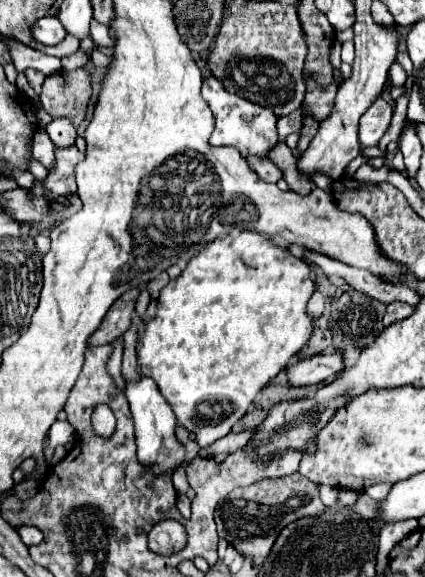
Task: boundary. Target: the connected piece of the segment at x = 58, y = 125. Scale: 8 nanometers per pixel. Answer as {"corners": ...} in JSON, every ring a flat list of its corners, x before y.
{"corners":[[54,118,52,124,48,124,46,132,48,132,48,136,50,136,50,140,54,142,56,148,72,146,72,144,76,144,76,138,78,138,76,128,66,118]]}

